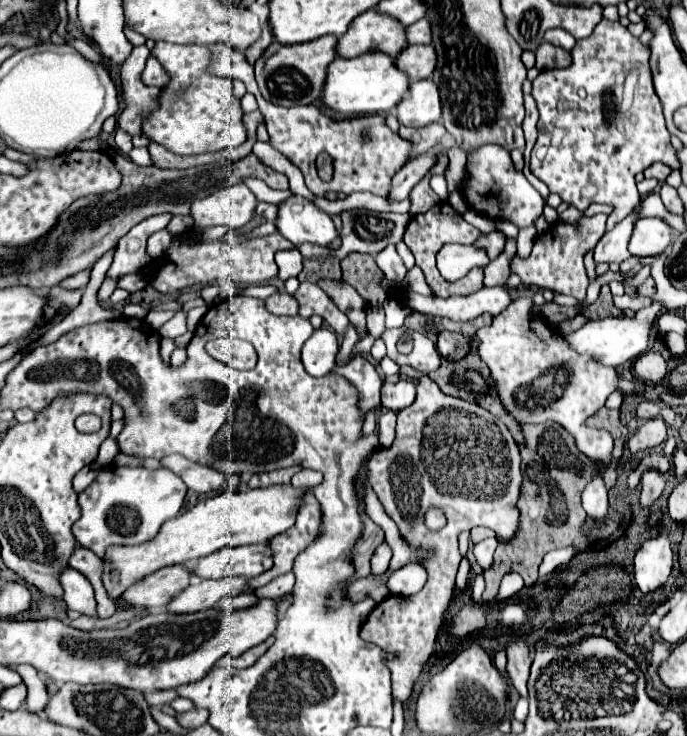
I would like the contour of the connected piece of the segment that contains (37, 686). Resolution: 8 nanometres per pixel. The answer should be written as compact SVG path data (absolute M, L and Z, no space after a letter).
M18 665L12 667L14 671L18 671L28 687L28 697L26 697L26 707L30 713L42 713L49 701L49 694L43 681L38 677L38 671L34 671L34 667L30 665Z

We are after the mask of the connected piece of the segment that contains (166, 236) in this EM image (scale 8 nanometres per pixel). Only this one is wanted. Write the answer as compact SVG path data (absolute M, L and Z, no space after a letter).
M166 229L154 233L154 235L148 239L148 255L150 255L152 259L160 259L160 257L164 255L164 251L170 247L170 243L172 243L172 235L170 235Z

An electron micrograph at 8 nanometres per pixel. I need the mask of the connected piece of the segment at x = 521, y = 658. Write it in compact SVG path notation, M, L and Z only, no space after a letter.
M522 639L518 641L512 641L508 647L506 647L506 653L508 653L508 677L510 677L510 683L514 685L514 689L520 693L520 697L528 697L528 689L526 689L526 683L528 683L528 675L530 675L530 665L532 665L532 659L530 659L530 651L526 647L526 643Z

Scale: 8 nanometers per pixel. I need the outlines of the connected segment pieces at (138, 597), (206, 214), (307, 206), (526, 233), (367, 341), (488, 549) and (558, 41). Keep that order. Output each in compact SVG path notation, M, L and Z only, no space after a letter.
M170 565L128 587L122 599L128 607L162 609L178 591L186 589L188 583L190 571L184 565Z
M242 183L194 201L190 215L194 219L194 227L226 225L230 229L240 229L250 221L256 205L258 201L254 193Z
M290 195L290 199L278 205L276 229L296 247L304 241L330 245L338 237L332 217L316 207L310 199L298 195Z
M526 227L526 229L520 229L520 235L516 239L518 243L518 257L528 257L530 255L530 249L532 249L532 243L534 243L534 237L538 235L536 227Z
M367 333L359 342L357 342L352 350L351 358L352 360L356 354L361 353L369 353L372 346L375 343L375 338Z
M484 539L480 543L474 545L474 557L478 561L478 565L486 571L492 563L492 555L494 555L494 549L496 549L496 541L494 539Z
M548 29L544 39L548 43L552 43L552 45L558 45L558 47L566 49L566 51L570 51L574 47L574 43L576 43L576 39L568 31L564 31L564 29Z

